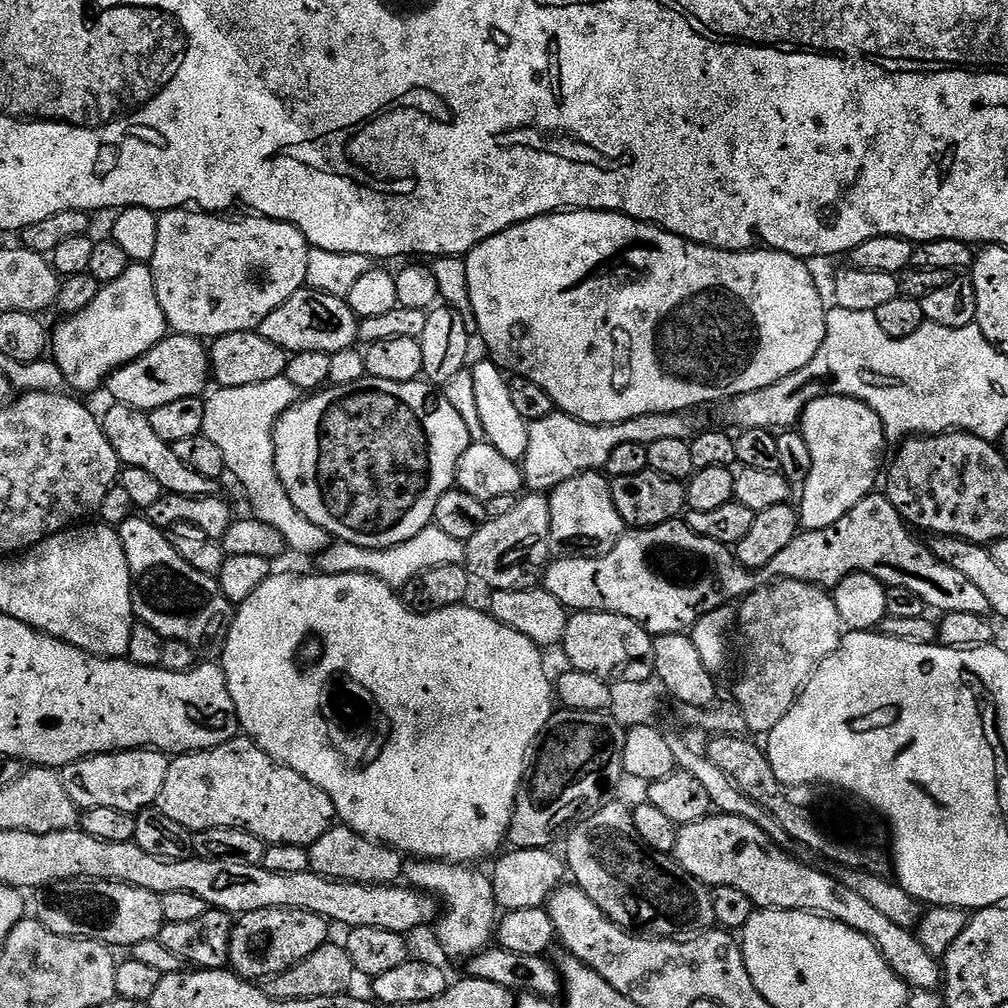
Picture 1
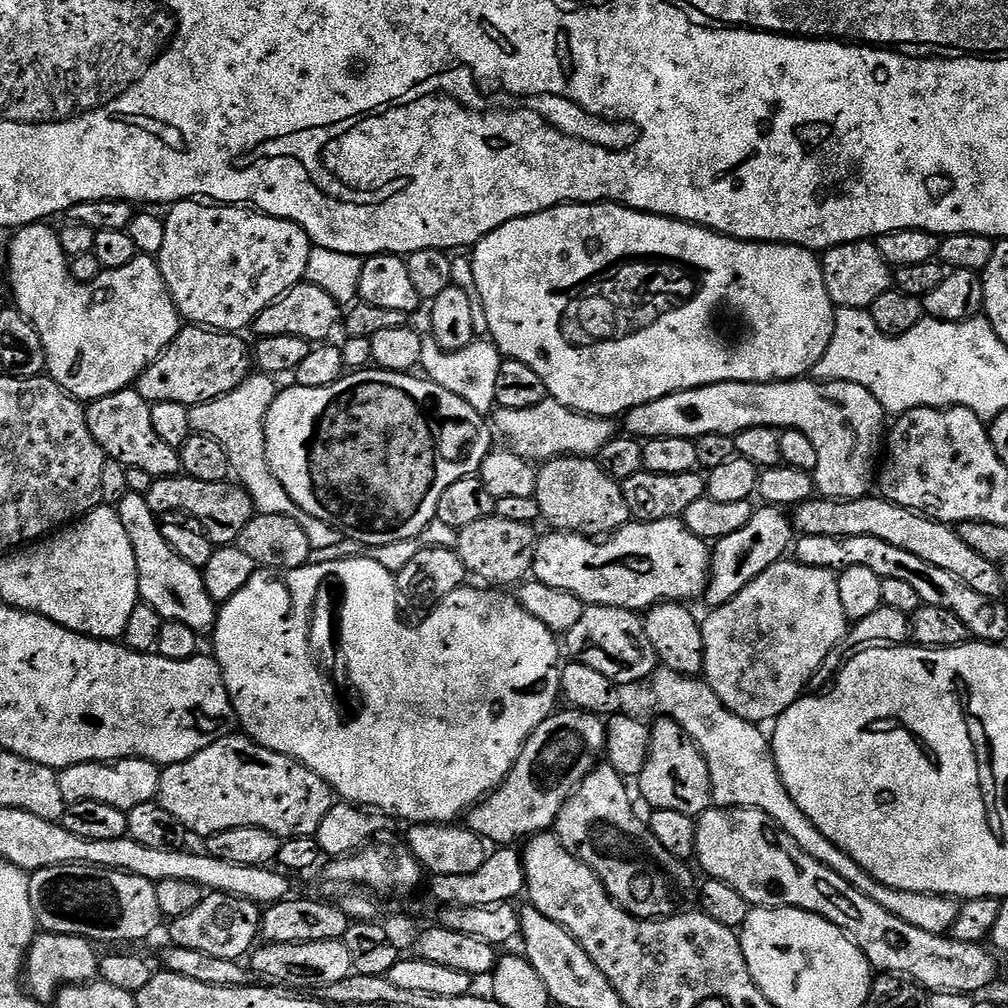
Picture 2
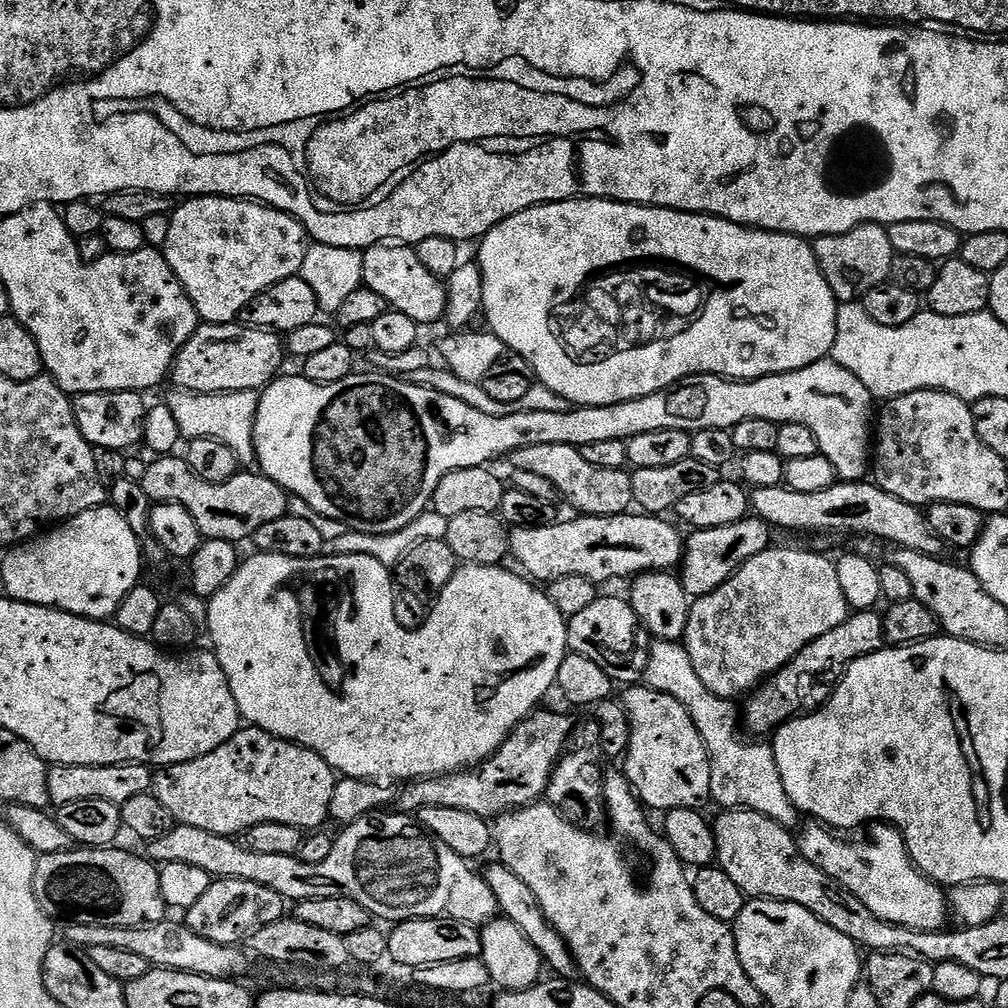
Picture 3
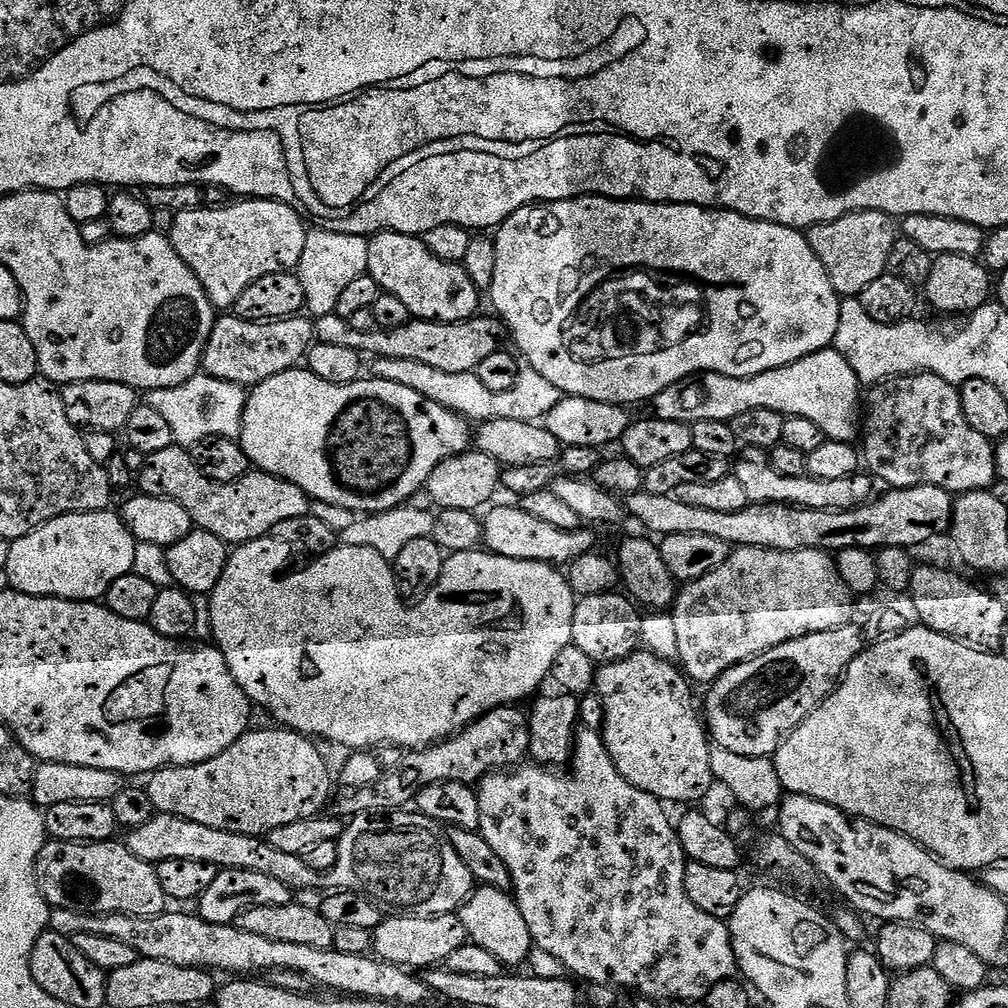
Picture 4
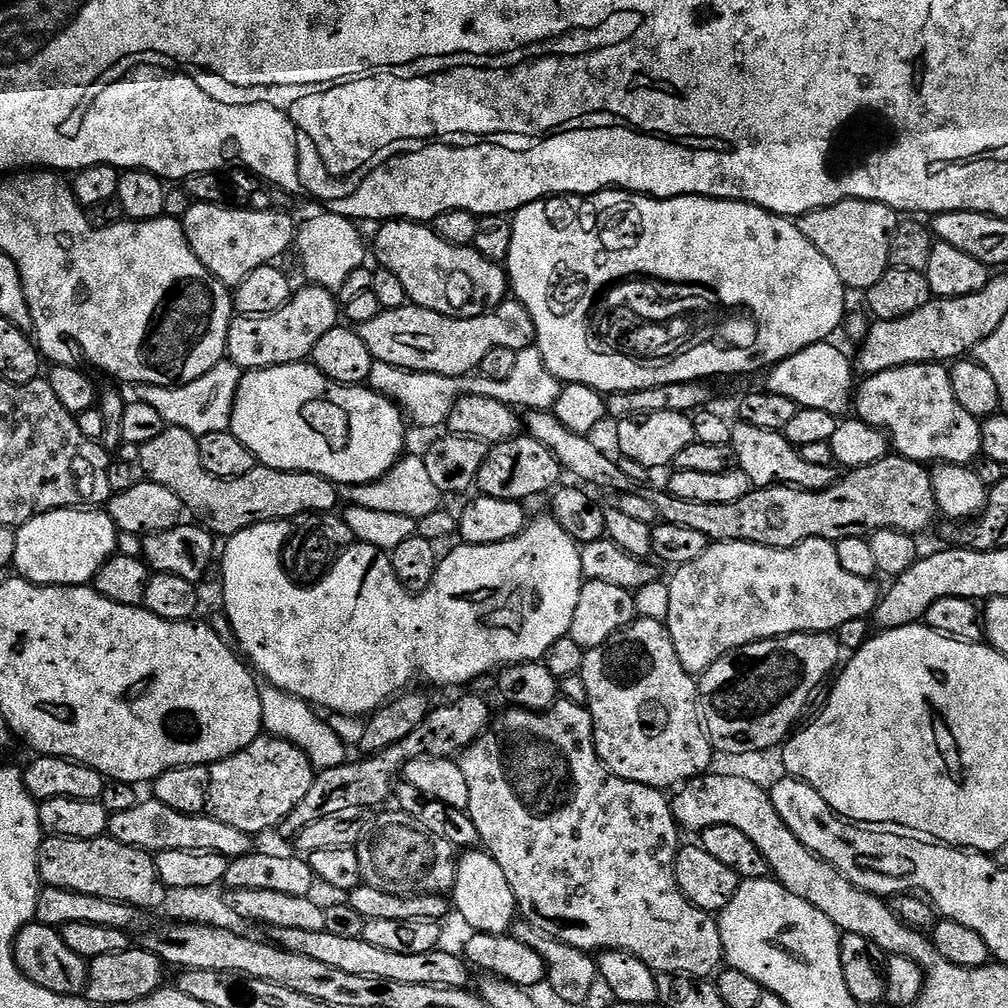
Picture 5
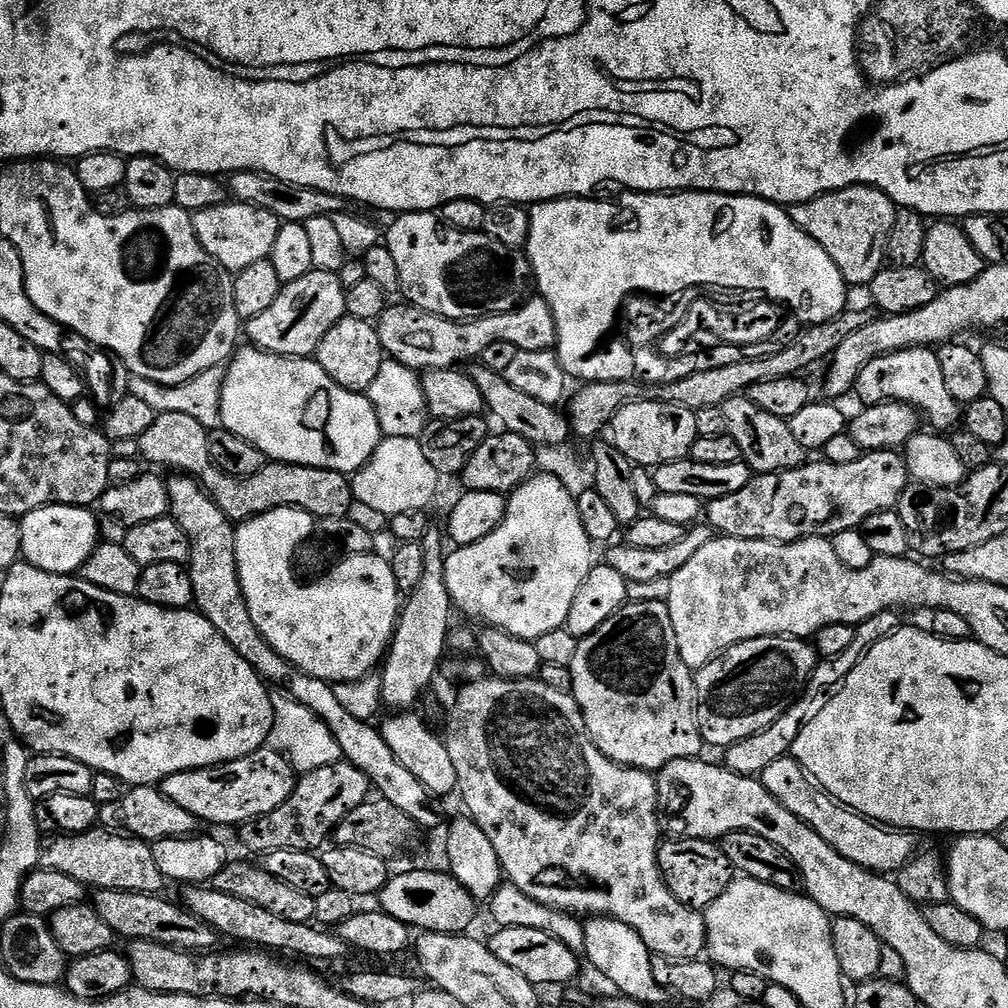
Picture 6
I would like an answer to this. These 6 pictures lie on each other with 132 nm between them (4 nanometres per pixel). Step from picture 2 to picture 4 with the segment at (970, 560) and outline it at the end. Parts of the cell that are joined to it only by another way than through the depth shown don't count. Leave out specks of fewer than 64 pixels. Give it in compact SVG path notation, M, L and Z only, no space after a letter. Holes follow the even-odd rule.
M745 447L735 457L734 475L746 489L746 498L754 504L792 504L795 508L845 512L851 508L861 508L874 496L874 491L872 492L874 480L871 475L857 474L850 478L833 480L819 480L809 475L787 476L774 468L771 455L763 448Z

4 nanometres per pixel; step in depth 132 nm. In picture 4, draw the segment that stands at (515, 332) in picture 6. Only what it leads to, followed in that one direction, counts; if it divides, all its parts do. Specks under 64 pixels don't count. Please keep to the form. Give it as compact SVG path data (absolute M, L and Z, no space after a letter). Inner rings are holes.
M328 310L315 317L314 336L321 344L350 346L355 352L361 354L368 354L368 351L372 351L376 358L383 358L388 362L409 360L433 372L462 374L463 372L475 372L478 365L489 354L494 354L501 347L501 321L496 318L491 319L487 320L484 314L457 324L439 324L433 320L413 319L397 328L363 332L354 330L348 325L347 320L336 315L335 311Z

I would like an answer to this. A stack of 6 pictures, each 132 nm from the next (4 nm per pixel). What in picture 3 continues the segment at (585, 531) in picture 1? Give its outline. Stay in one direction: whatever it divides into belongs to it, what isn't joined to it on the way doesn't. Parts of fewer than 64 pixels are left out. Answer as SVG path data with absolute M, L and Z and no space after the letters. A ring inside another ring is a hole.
M522 446L513 452L510 463L516 472L539 474L556 488L559 499L565 500L582 516L623 516L633 507L634 486L628 470L602 470L582 458L574 446Z

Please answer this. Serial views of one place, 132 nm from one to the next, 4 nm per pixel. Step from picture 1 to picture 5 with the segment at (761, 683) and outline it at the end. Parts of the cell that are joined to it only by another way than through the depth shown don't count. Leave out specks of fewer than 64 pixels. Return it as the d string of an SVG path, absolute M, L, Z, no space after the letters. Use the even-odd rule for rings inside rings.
M822 538L807 540L792 548L767 548L741 540L712 542L702 558L679 565L673 572L676 573L672 580L667 581L670 614L666 623L674 650L678 650L678 662L693 674L703 674L714 662L759 640L777 640L779 636L799 632L835 633L842 622L871 617L878 599L875 583L842 570L835 543Z

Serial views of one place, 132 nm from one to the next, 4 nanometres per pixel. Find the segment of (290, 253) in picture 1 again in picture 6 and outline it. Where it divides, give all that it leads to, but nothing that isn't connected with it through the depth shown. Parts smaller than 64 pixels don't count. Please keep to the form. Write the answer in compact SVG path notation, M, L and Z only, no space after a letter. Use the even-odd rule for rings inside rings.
M222 202L213 208L192 213L194 234L198 234L198 242L227 272L233 274L246 270L246 266L254 266L254 262L262 262L271 257L274 242L278 238L278 230L282 221L274 214L249 204Z

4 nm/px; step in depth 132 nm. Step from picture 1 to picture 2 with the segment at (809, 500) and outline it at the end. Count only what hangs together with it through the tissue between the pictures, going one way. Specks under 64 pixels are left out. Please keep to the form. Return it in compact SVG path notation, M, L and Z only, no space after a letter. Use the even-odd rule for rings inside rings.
M801 378L799 380L771 380L768 384L739 384L731 380L725 384L707 384L701 388L691 388L690 390L682 390L674 394L666 394L666 398L654 398L654 402L646 402L637 408L631 408L630 411L624 413L622 423L624 423L623 431L629 436L639 438L641 441L647 442L654 438L686 438L691 440L702 434L726 434L732 436L735 433L753 428L754 426L766 426L783 430L786 428L797 428L802 434L806 434L806 438L810 438L810 442L814 442L814 450L818 450L818 466L814 473L814 488L821 497L829 500L857 500L863 496L869 495L874 488L874 477L878 472L878 460L872 455L877 455L878 444L876 448L876 440L883 441L886 436L886 413L884 407L874 398L874 394L870 394L870 390L866 390L866 386L858 386L854 382L842 382L841 380L817 380L815 378Z

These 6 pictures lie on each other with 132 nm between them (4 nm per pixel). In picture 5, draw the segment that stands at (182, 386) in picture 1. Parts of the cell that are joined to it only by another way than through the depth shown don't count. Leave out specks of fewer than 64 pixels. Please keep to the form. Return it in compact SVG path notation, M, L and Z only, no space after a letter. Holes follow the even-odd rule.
M304 286L304 289L297 291L278 310L269 316L236 316L232 321L228 331L227 359L231 360L242 370L254 368L273 368L279 364L299 364L307 361L312 355L314 346L318 346L318 341L326 330L337 327L338 324L338 301L326 288L315 286Z

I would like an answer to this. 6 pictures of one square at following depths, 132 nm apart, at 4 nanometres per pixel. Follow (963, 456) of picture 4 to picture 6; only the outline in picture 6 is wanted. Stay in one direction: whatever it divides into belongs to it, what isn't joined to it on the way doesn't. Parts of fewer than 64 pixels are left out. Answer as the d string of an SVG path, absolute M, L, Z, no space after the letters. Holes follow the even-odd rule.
M931 347L907 348L874 358L874 362L870 362L870 366L858 374L854 396L864 406L884 404L888 400L909 404L927 423L929 420L933 424L931 427L936 430L955 429L962 420L962 405L950 395L950 390L946 390L942 366Z

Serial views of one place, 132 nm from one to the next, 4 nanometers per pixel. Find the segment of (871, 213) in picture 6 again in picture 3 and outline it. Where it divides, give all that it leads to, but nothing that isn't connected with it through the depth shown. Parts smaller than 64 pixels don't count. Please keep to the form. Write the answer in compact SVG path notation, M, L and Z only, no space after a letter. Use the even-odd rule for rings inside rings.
M863 224L846 234L815 237L812 244L818 266L840 304L863 301L874 286L889 283L892 275L892 257L888 229L882 224Z

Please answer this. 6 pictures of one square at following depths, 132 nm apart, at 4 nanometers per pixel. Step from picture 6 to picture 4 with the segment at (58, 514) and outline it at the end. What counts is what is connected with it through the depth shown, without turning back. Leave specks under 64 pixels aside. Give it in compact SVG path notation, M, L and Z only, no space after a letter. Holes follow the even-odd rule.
M115 511L75 512L54 518L38 526L30 534L11 541L7 574L9 585L15 591L31 596L53 596L63 600L103 601L106 590L122 578L122 574L133 571L136 540Z

